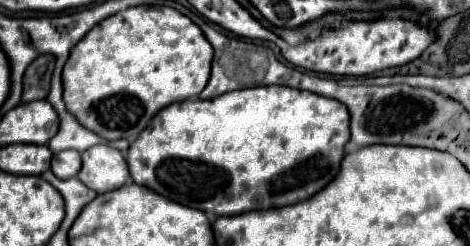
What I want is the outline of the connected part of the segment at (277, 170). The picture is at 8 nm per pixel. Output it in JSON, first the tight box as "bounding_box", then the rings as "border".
{"bounding_box":[128,86,350,216],"border":[[[256,86],[256,88],[242,88],[236,92],[228,92],[222,96],[216,96],[212,100],[184,100],[166,106],[152,118],[152,122],[146,126],[146,130],[138,136],[138,140],[130,146],[128,152],[128,166],[132,180],[140,186],[146,186],[178,204],[210,212],[216,216],[236,216],[252,210],[272,210],[272,208],[284,208],[292,206],[296,202],[304,202],[312,198],[316,192],[320,192],[328,182],[332,182],[340,170],[340,162],[344,158],[344,146],[350,140],[350,118],[348,108],[342,102],[336,102],[334,98],[324,98],[306,90],[292,90],[290,86]]]}

